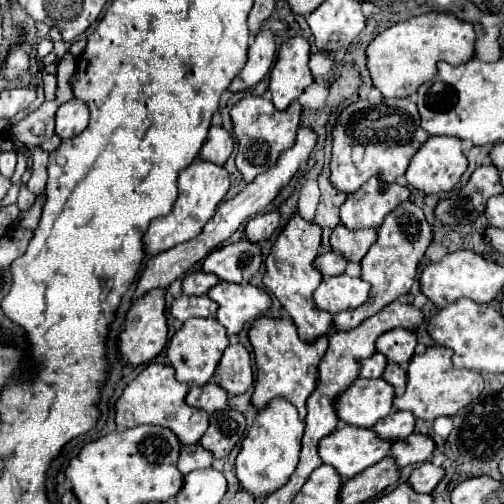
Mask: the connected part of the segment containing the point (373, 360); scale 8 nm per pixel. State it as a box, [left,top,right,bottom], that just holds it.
[360,353,388,377]

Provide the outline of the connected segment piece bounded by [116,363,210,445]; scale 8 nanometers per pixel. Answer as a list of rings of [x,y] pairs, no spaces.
[[[150,363],[122,393],[116,401],[116,425],[118,429],[130,429],[136,425],[162,425],[176,433],[182,445],[198,443],[198,439],[206,433],[210,415],[206,411],[198,411],[186,403],[188,385],[176,381],[174,369],[164,363]]]

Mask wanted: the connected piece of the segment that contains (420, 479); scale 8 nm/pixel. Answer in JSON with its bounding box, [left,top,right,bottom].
[410,461,446,493]

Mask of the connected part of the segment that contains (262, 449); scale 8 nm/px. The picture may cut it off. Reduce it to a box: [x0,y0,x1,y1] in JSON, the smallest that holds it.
[236,399,304,499]

